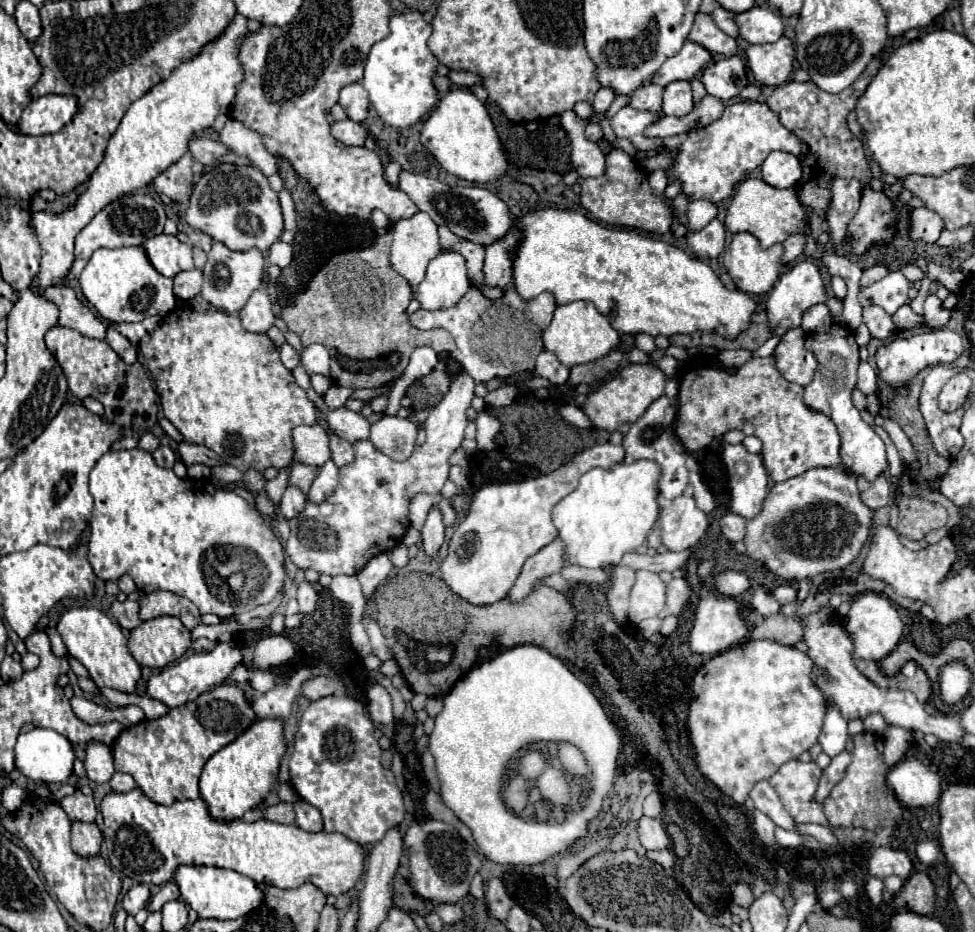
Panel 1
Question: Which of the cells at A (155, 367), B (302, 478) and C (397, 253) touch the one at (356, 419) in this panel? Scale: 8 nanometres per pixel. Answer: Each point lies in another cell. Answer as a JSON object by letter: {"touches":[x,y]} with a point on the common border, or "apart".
{"A":{"touches":[304,391]},"B":"apart","C":"apart"}

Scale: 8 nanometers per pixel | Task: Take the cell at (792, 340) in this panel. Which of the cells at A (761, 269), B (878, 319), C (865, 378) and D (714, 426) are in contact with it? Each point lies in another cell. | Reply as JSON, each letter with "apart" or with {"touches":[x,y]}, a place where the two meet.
{"A":"apart","B":"apart","C":"apart","D":{"touches":[783,376]}}

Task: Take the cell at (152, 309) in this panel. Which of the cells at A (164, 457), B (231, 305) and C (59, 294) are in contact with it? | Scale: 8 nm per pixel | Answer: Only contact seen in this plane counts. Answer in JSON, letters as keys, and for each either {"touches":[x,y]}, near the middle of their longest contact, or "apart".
{"A":"apart","B":"apart","C":{"touches":[92,309]}}

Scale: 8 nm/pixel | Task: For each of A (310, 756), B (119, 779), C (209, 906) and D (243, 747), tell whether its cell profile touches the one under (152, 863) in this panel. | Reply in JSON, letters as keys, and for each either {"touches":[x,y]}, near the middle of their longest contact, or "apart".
{"A":{"touches":[345,837]},"B":{"touches":[124,791]},"C":{"touches":[214,866]},"D":{"touches":[216,817]}}

